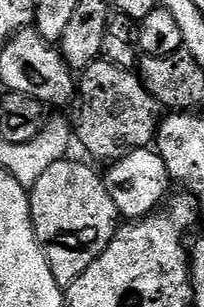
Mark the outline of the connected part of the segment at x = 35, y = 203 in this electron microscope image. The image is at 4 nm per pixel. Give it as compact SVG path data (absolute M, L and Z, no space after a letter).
M72 157L60 159L30 189L32 204L32 228L36 240L44 250L46 261L54 273L54 277L61 285L73 283L75 279L90 266L97 257L110 245L118 230L118 214L114 201L111 200L105 180L96 176L84 163L75 163Z

